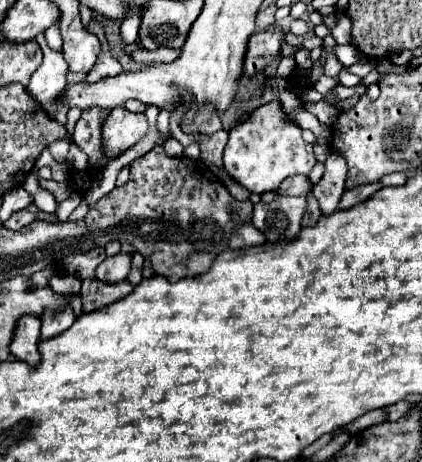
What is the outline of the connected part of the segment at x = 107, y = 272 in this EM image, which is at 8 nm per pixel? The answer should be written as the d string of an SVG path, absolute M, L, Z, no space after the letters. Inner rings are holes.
M117 253L113 257L107 257L99 267L97 267L97 279L105 283L119 283L127 277L131 267L131 255Z

